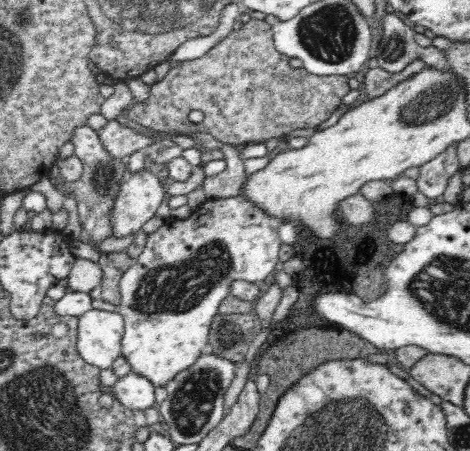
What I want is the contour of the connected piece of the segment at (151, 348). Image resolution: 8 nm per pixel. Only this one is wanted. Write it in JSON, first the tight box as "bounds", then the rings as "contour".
{"bounds":[116,196,282,387],"contour":[[[242,196],[229,198],[208,198],[199,205],[186,219],[172,218],[164,222],[155,232],[148,235],[144,249],[136,258],[133,266],[130,266],[119,279],[121,300],[116,311],[124,318],[124,333],[122,336],[121,355],[127,358],[132,372],[145,376],[155,387],[166,387],[179,372],[189,369],[197,358],[208,349],[209,328],[219,317],[219,306],[221,301],[230,294],[229,286],[233,280],[244,280],[245,282],[260,283],[268,280],[273,274],[277,262],[279,262],[279,248],[282,240],[279,238],[279,227],[282,221],[269,216],[254,204],[251,204]]]}

